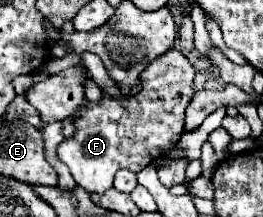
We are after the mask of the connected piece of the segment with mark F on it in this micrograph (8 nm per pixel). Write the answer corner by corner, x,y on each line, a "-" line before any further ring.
173,47
159,55
149,69
145,69
143,89
135,97
115,101
105,95
101,103
87,103
77,113
75,137
65,139
57,147
59,159
71,169
75,183
89,193
101,195
113,187
113,177
119,169
125,167
133,173
139,173
161,153
169,151
183,133
185,107
195,95
193,79
195,67
189,63
183,51

